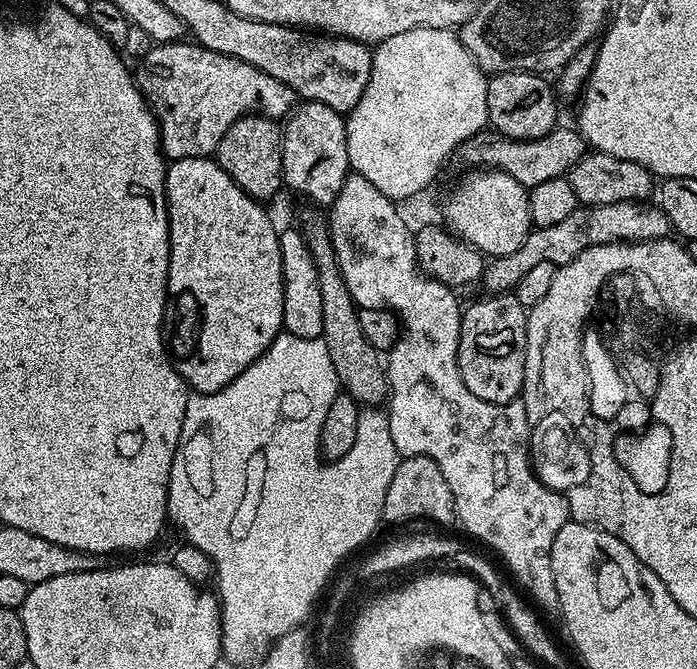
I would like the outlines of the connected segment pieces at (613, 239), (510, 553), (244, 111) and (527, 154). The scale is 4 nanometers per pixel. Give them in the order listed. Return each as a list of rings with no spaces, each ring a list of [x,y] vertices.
[[[614,202],[610,206],[577,206],[570,218],[545,228],[533,227],[526,242],[514,250],[514,254],[495,257],[485,267],[482,277],[483,291],[488,294],[508,294],[518,286],[523,275],[541,262],[557,266],[574,262],[582,250],[603,244],[623,244],[642,240],[662,240],[669,235],[670,225],[659,206],[648,202]]]
[[[349,174],[344,180],[342,190],[338,190],[338,198],[334,198],[334,202],[330,205],[330,211],[326,216],[336,261],[340,267],[342,278],[346,282],[346,290],[350,290],[352,300],[356,303],[357,309],[386,308],[389,312],[395,312],[403,331],[412,335],[412,348],[397,346],[387,353],[386,356],[386,375],[390,389],[386,401],[386,415],[388,417],[388,425],[390,426],[390,438],[394,438],[394,446],[400,451],[401,457],[425,456],[434,462],[438,462],[438,470],[442,470],[442,478],[446,478],[446,486],[450,486],[450,494],[454,494],[454,506],[456,507],[458,524],[461,524],[474,539],[481,540],[486,547],[493,548],[504,559],[505,566],[512,571],[513,577],[511,576],[511,579],[527,593],[531,603],[537,609],[543,610],[542,608],[545,608],[546,611],[555,613],[559,609],[560,603],[558,602],[558,586],[554,586],[552,547],[554,546],[554,538],[558,534],[558,530],[562,530],[562,526],[569,523],[570,520],[568,515],[568,497],[565,493],[548,489],[533,472],[529,457],[530,413],[523,399],[517,398],[505,404],[482,402],[482,398],[478,398],[474,394],[470,394],[470,390],[466,390],[466,382],[462,382],[460,371],[458,370],[458,338],[460,337],[462,304],[456,301],[457,293],[453,289],[447,288],[445,284],[438,282],[433,276],[426,276],[421,273],[420,266],[416,262],[416,237],[413,229],[411,227],[408,229],[408,224],[404,221],[403,214],[396,208],[399,208],[397,201],[387,197],[373,183],[368,182],[366,178],[357,174]]]
[[[160,42],[138,60],[134,79],[160,127],[160,150],[169,161],[211,157],[226,130],[244,116],[265,116],[283,121],[298,103],[296,91],[278,78],[242,62],[237,56],[218,54],[195,42]]]
[[[558,126],[550,134],[532,140],[514,140],[486,130],[461,144],[458,156],[461,156],[470,168],[510,174],[520,185],[530,190],[539,183],[550,181],[552,178],[565,177],[569,169],[587,155],[587,152],[587,144],[575,127]]]

